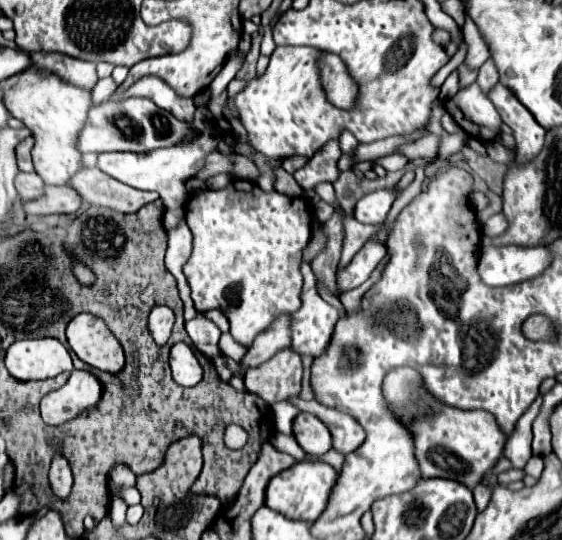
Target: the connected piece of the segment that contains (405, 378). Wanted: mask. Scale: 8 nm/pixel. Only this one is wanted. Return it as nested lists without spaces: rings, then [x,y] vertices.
[[[392,368],[384,378],[382,394],[388,408],[412,432],[416,460],[424,478],[450,478],[474,488],[502,456],[506,440],[494,416],[484,410],[460,410],[440,404],[424,388],[422,376],[414,368]]]

